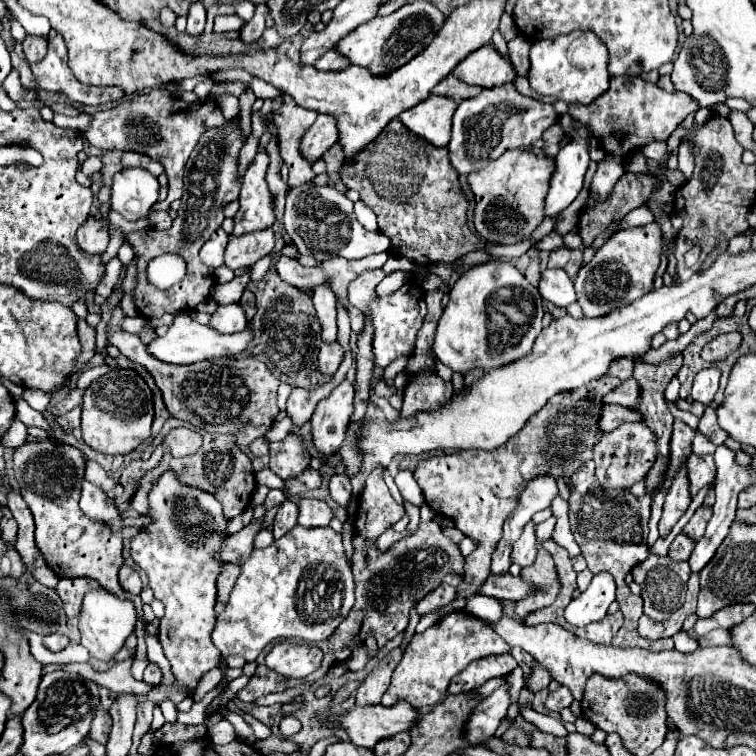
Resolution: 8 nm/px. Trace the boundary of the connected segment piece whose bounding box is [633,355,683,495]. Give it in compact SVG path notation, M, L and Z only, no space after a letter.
M675 355L659 365L649 365L649 363L641 363L637 361L635 363L635 371L633 371L633 377L637 379L639 383L639 407L635 409L641 417L643 417L643 423L657 435L657 441L659 441L659 455L657 455L657 461L655 465L651 467L645 483L647 483L647 495L653 495L655 493L655 487L659 487L659 483L663 483L663 471L667 471L667 455L671 455L671 431L673 431L673 415L669 413L667 405L665 405L665 387L667 383L671 381L673 375L677 375L677 371L681 369L681 363L683 363L683 357L681 355Z

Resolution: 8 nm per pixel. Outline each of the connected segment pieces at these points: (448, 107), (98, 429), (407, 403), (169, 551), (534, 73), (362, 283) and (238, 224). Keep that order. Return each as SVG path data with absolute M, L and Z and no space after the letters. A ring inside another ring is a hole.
M427 97L419 105L403 111L399 119L415 135L423 137L435 147L445 147L451 137L451 117L455 113L455 101L447 97Z
M113 369L111 373L93 381L85 391L81 417L83 439L89 447L105 455L131 453L151 437L153 417L153 391L145 383L145 379L133 369Z
M419 373L409 377L403 395L401 417L417 415L419 411L437 411L453 397L451 383L445 383L439 375Z
M165 471L153 483L147 501L149 523L133 537L131 557L147 573L155 599L165 605L165 617L161 619L157 637L175 679L193 695L203 673L211 671L221 657L211 641L211 631L217 619L213 611L217 601L215 579L225 563L215 559L215 551L229 537L229 519L223 515L223 507L215 495L185 485L175 471Z
M567 33L557 35L553 39L541 39L531 45L531 67L529 67L529 83L531 89L541 95L553 95L565 103L583 103L589 105L609 87L607 73L607 49L595 39L593 33Z
M383 269L367 270L361 273L349 289L349 301L361 309L363 313L371 313L373 325L375 325L375 339L373 339L373 353L375 353L375 363L377 367L385 369L389 363L393 363L399 357L409 359L415 351L415 337L417 331L423 325L423 319L427 315L427 305L425 305L425 291L415 285L415 283L405 283L399 291L387 295L387 297L373 297L375 287L384 279L386 273ZM372 280L376 280L376 286L372 286Z
M259 151L243 175L243 187L239 195L241 207L233 217L235 221L233 235L257 231L275 223L273 215L275 199L271 199L265 175L267 175L267 153Z

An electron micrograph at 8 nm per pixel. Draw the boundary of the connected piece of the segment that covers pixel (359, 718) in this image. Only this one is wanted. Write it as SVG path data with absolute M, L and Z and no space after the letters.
M401 699L393 707L353 707L341 719L341 725L347 729L349 739L355 745L373 749L375 743L379 743L381 739L393 737L401 731L411 731L417 719L419 711L411 707L405 699Z

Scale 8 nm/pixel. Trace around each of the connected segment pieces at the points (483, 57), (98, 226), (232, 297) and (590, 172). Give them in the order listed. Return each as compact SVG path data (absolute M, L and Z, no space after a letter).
M485 45L481 49L469 53L453 69L453 75L467 85L479 85L479 87L491 89L495 85L511 83L515 77L515 69L493 47Z
M89 217L87 223L83 223L83 227L79 227L79 231L77 231L77 243L89 255L101 255L109 243L107 221L105 219L97 221L97 219Z
M247 267L243 273L235 275L233 281L221 285L221 283L215 283L213 291L211 291L211 299L217 301L219 305L227 305L227 303L237 303L241 299L241 293L243 289L247 287L247 283L251 281L251 267Z
M591 161L591 163L589 163L589 169L587 169L587 175L584 177L582 190L573 203L562 211L554 228L554 230L559 231L561 235L566 235L569 233L569 231L573 230L577 226L579 213L583 208L585 200L589 196L591 179L593 179L595 171L597 171L597 161Z

